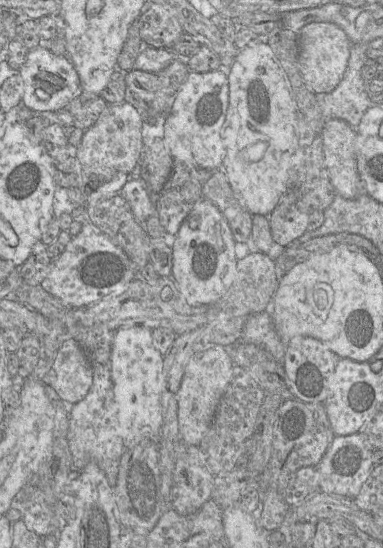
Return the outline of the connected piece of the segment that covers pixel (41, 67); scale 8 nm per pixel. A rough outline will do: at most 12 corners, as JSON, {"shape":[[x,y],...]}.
{"shape":[[29,50],[18,74],[21,103],[67,109],[81,94],[68,56]]}

